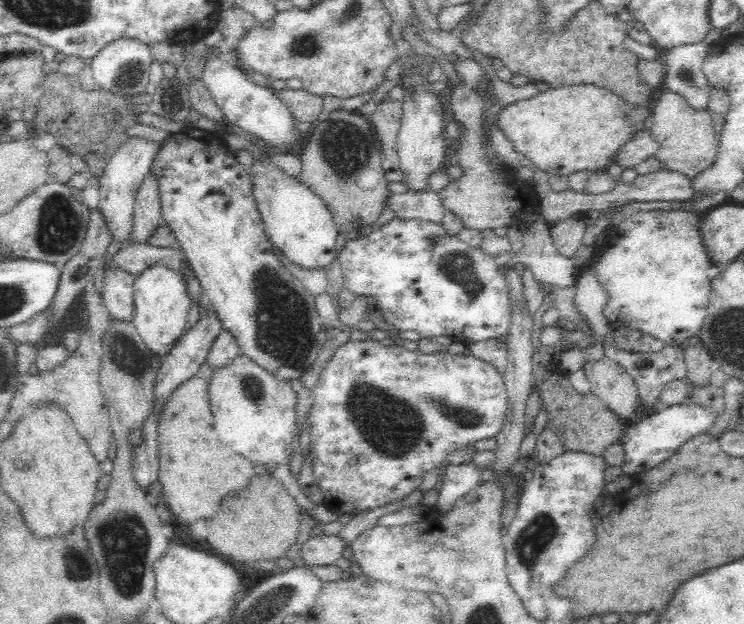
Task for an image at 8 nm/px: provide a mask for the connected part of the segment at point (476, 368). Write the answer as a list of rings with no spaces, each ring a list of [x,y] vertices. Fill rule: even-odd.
[[[372,339],[365,340],[349,340],[340,345],[328,364],[324,367],[320,380],[316,382],[316,386],[311,389],[311,397],[309,403],[311,409],[307,415],[310,422],[310,467],[312,467],[312,475],[318,487],[322,489],[324,504],[334,510],[337,514],[357,515],[366,510],[376,510],[380,506],[386,506],[390,502],[396,502],[409,495],[413,490],[420,489],[421,479],[430,469],[442,469],[442,462],[446,462],[450,452],[454,452],[457,448],[472,444],[477,440],[484,438],[492,438],[496,436],[507,420],[507,390],[503,375],[497,371],[497,368],[491,363],[486,362],[482,358],[476,358],[472,353],[464,356],[462,352],[452,354],[447,348],[433,351],[432,354],[424,354],[420,350],[406,350],[402,346],[384,346],[380,341]]]

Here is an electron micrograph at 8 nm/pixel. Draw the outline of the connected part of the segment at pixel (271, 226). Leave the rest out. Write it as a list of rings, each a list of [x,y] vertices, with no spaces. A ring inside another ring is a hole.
[[[255,160],[249,176],[254,184],[253,195],[264,223],[264,230],[271,243],[288,260],[302,269],[328,268],[337,258],[336,238],[340,232],[324,201],[296,178],[273,166],[269,160]]]

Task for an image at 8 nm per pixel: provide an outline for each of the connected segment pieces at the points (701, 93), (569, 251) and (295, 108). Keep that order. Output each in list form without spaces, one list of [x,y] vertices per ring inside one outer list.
[[[710,30],[702,42],[684,44],[668,49],[661,57],[665,68],[663,79],[670,92],[680,94],[694,110],[707,110],[710,106],[711,84],[704,75],[704,58],[714,43],[720,40],[721,32]]]
[[[584,214],[574,215],[551,228],[551,236],[561,255],[572,258],[583,244],[582,233],[585,230],[583,216]]]
[[[285,88],[274,91],[274,94],[283,104],[286,104],[288,110],[291,111],[291,116],[294,117],[297,123],[315,123],[322,114],[323,98],[311,94],[303,88],[299,90]]]

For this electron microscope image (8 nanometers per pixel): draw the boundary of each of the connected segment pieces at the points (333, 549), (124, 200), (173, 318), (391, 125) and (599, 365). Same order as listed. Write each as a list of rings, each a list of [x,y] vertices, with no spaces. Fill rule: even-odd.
[[[322,534],[310,537],[300,548],[300,558],[310,567],[335,564],[341,558],[345,546],[338,535]]]
[[[129,137],[124,144],[119,143],[108,158],[109,162],[104,170],[104,174],[99,178],[99,204],[107,222],[107,227],[113,234],[113,240],[119,241],[125,246],[128,236],[130,236],[130,226],[132,226],[132,214],[134,214],[135,196],[144,180],[151,173],[153,160],[160,150],[158,142],[150,142],[146,138]]]
[[[154,265],[143,270],[133,282],[134,313],[132,324],[140,333],[144,344],[158,359],[169,354],[179,338],[186,331],[191,298],[187,286],[174,269]]]
[[[388,97],[376,103],[378,105],[376,111],[369,117],[369,120],[378,136],[383,160],[386,160],[382,166],[384,166],[388,183],[402,183],[403,175],[394,144],[396,144],[396,134],[398,134],[404,110],[404,98]]]
[[[604,357],[598,362],[587,362],[583,371],[589,380],[591,392],[620,420],[643,412],[636,381],[615,360]]]

